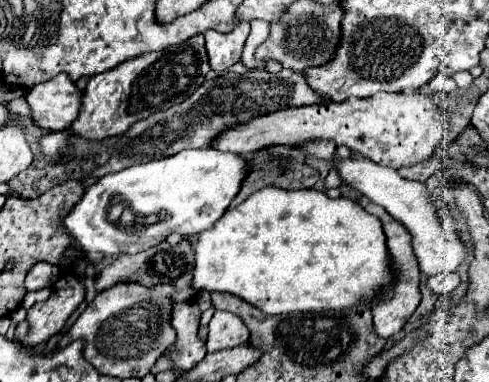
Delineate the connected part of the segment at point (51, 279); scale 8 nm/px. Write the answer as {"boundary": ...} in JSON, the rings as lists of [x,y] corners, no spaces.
{"boundary":[[[35,264],[35,268],[31,268],[31,272],[25,278],[25,288],[29,292],[49,288],[55,284],[57,278],[59,278],[59,268],[51,264]]]}

